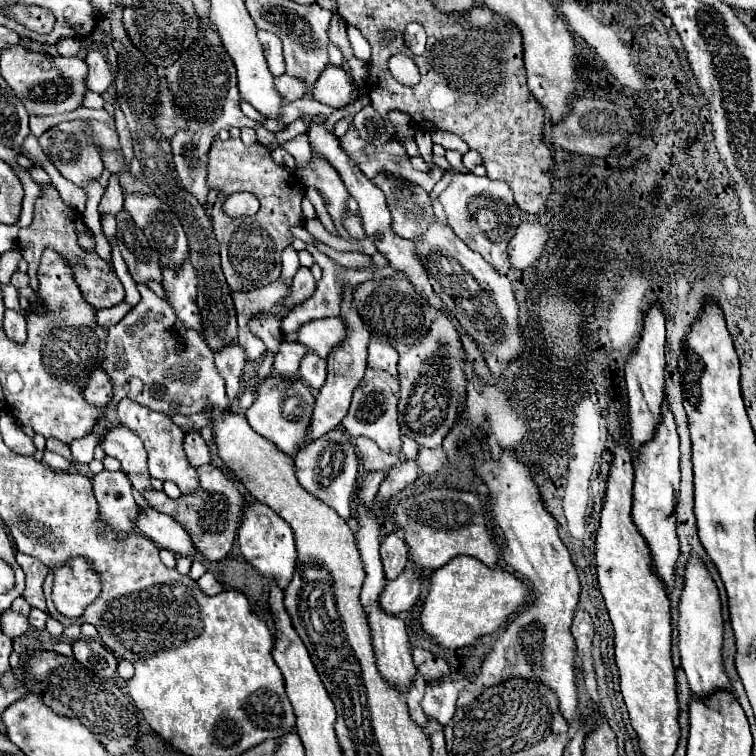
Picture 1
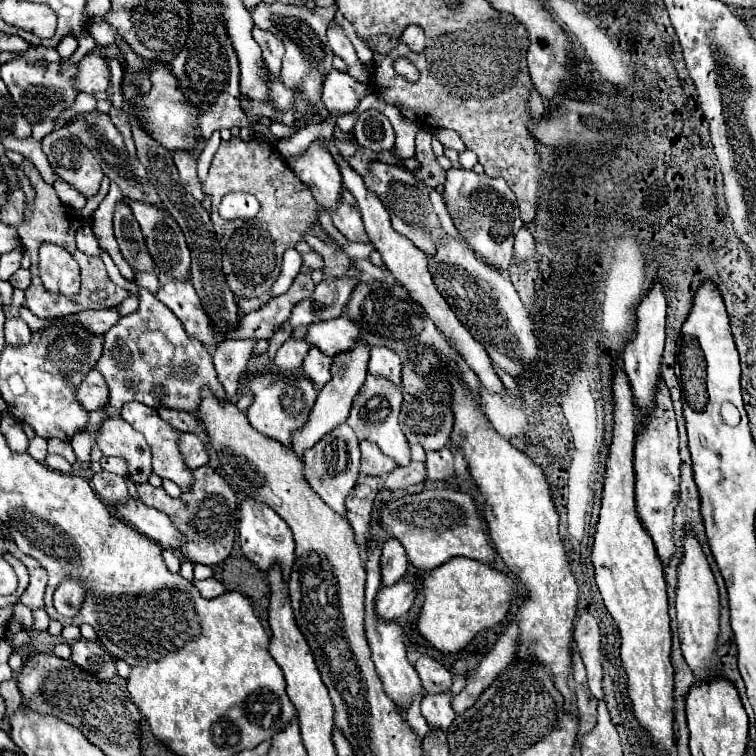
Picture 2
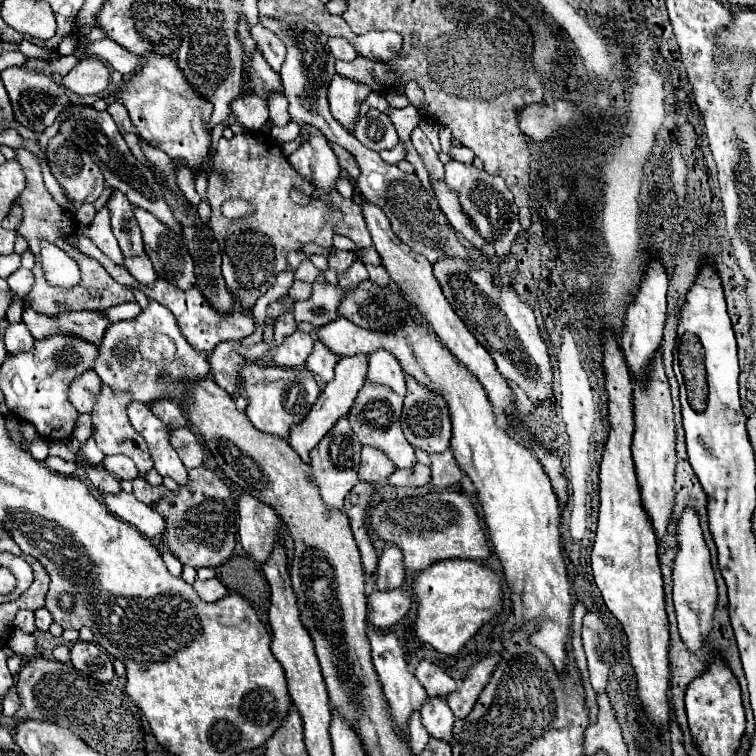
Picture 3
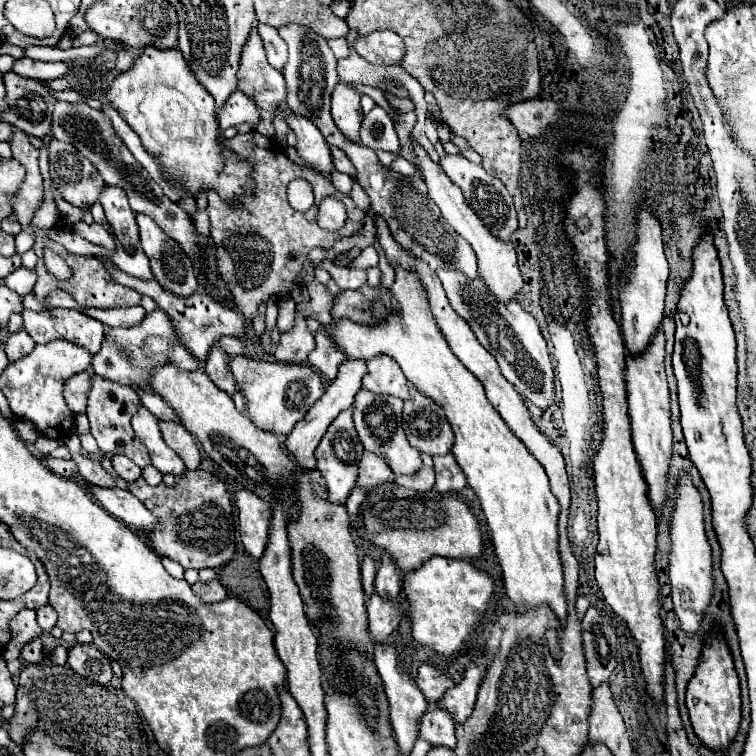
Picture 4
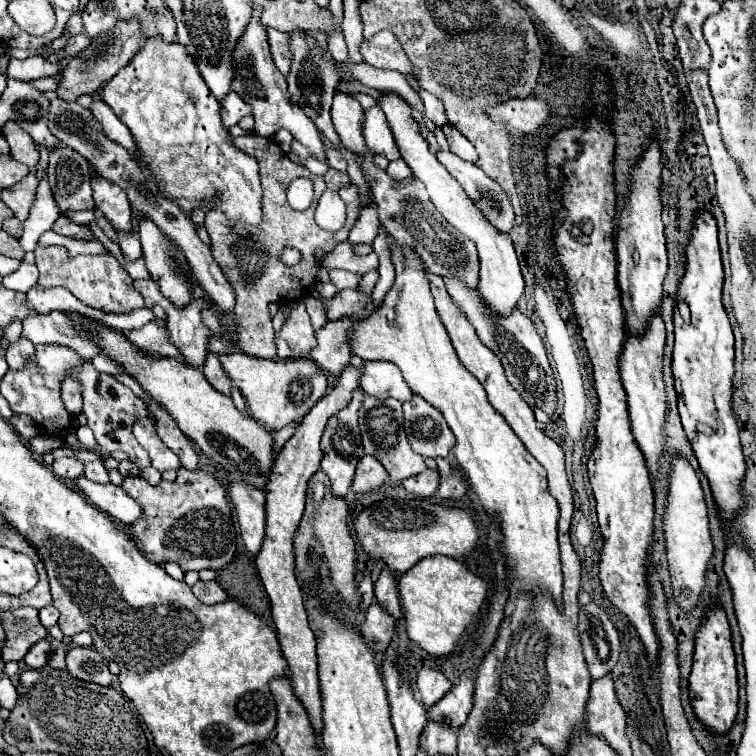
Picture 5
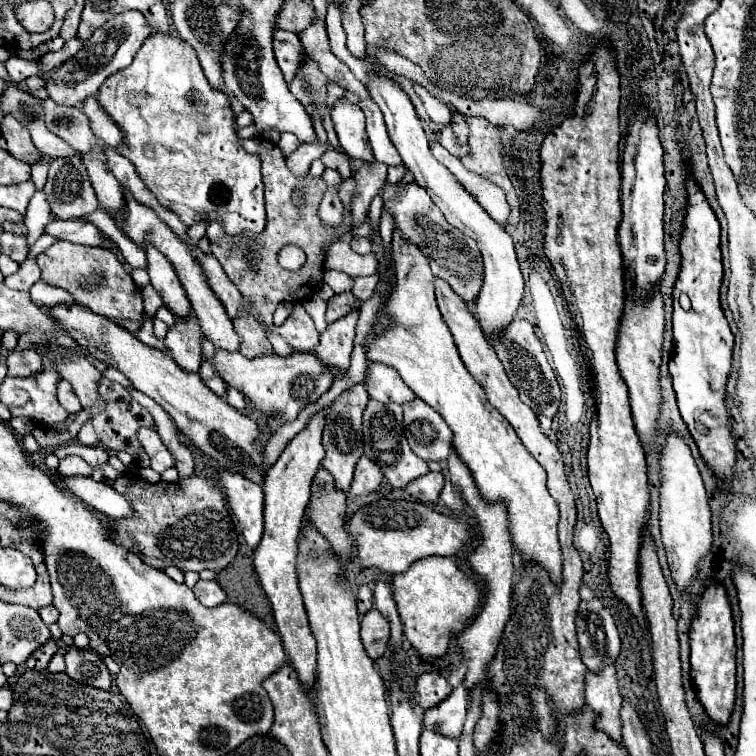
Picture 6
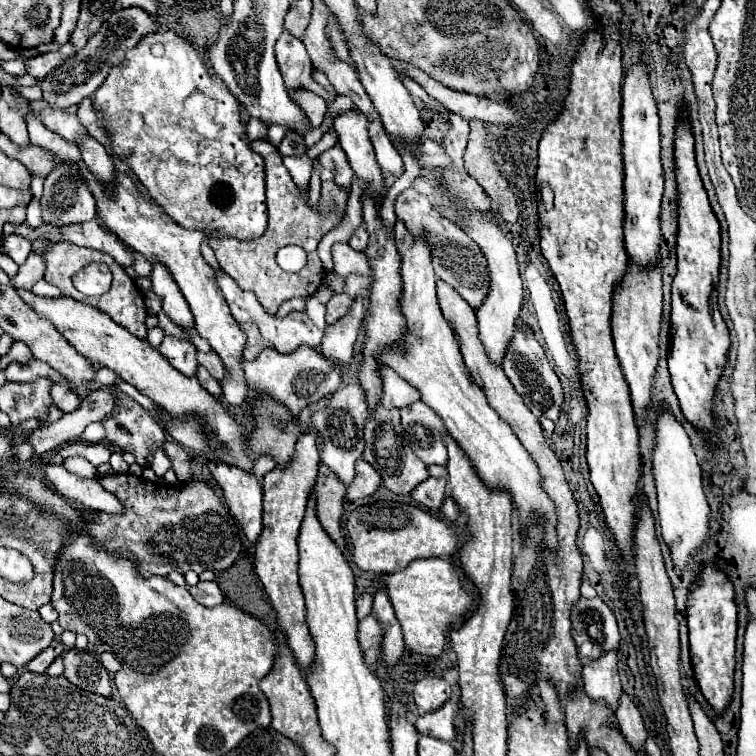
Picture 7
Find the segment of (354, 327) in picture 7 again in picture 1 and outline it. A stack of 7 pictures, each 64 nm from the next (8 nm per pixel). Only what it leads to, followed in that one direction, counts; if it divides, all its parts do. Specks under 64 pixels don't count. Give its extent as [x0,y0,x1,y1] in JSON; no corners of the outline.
[298,352,326,394]

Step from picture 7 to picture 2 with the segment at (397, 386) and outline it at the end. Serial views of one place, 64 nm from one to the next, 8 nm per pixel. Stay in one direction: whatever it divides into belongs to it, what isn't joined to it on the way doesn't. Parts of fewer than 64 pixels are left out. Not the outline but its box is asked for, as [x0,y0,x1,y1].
[368,346,402,386]

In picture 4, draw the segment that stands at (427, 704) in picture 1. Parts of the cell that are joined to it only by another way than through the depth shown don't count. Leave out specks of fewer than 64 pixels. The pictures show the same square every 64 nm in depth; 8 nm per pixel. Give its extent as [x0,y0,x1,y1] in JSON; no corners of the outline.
[420,706,456,750]

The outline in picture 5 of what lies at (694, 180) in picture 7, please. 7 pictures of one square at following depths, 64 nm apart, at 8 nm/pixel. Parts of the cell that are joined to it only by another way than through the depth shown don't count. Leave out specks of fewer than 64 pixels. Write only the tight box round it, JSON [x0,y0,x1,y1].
[672,210,744,520]

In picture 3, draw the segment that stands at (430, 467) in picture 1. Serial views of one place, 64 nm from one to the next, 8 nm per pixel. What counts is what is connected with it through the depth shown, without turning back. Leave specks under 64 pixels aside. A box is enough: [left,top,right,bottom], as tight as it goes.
[432,450,462,488]

